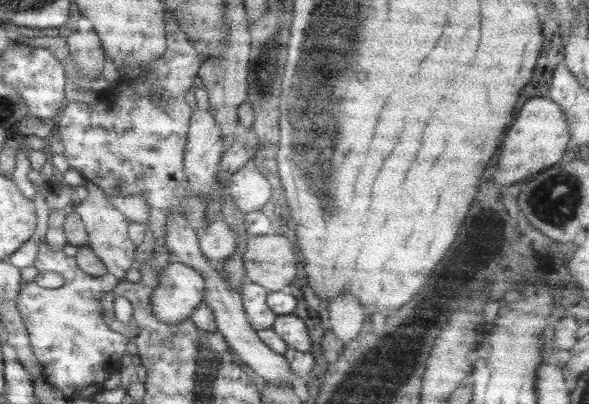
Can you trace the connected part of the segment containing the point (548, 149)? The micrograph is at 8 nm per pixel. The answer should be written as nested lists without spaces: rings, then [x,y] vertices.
[[[548,97],[531,98],[531,102],[525,102],[521,106],[517,118],[503,136],[497,158],[497,172],[493,172],[493,182],[503,188],[521,184],[527,176],[532,177],[539,171],[557,164],[570,147],[572,144],[569,127],[563,109]]]

